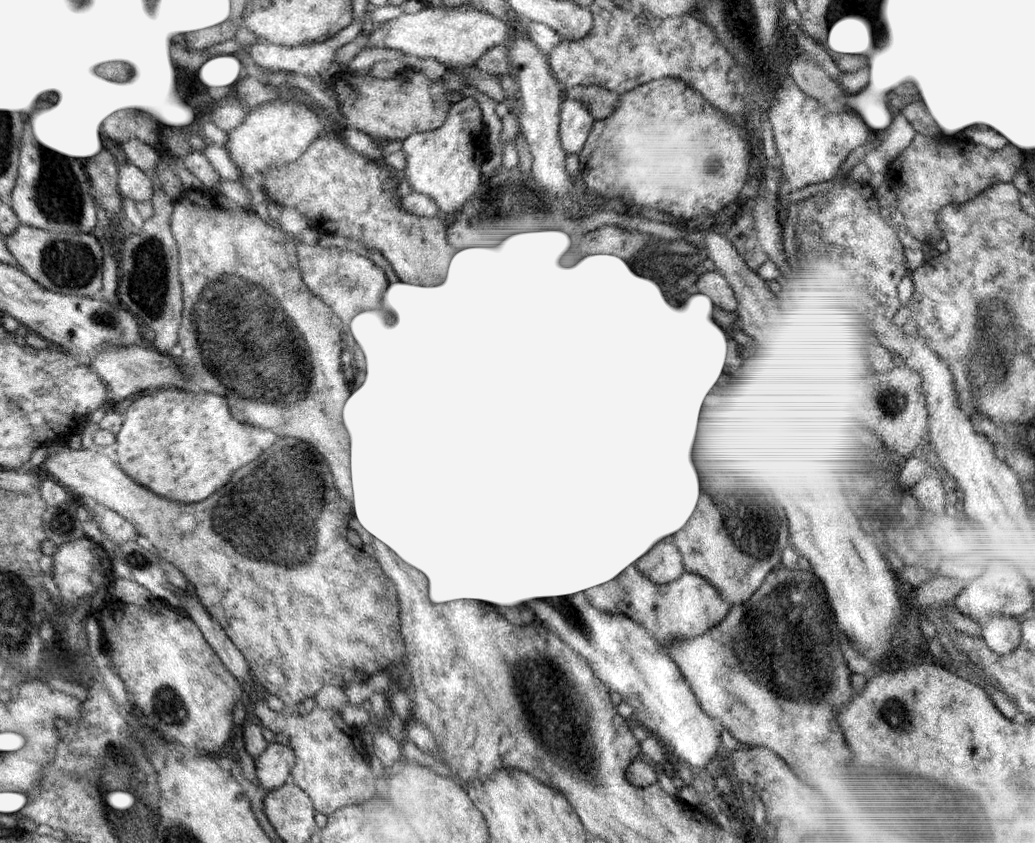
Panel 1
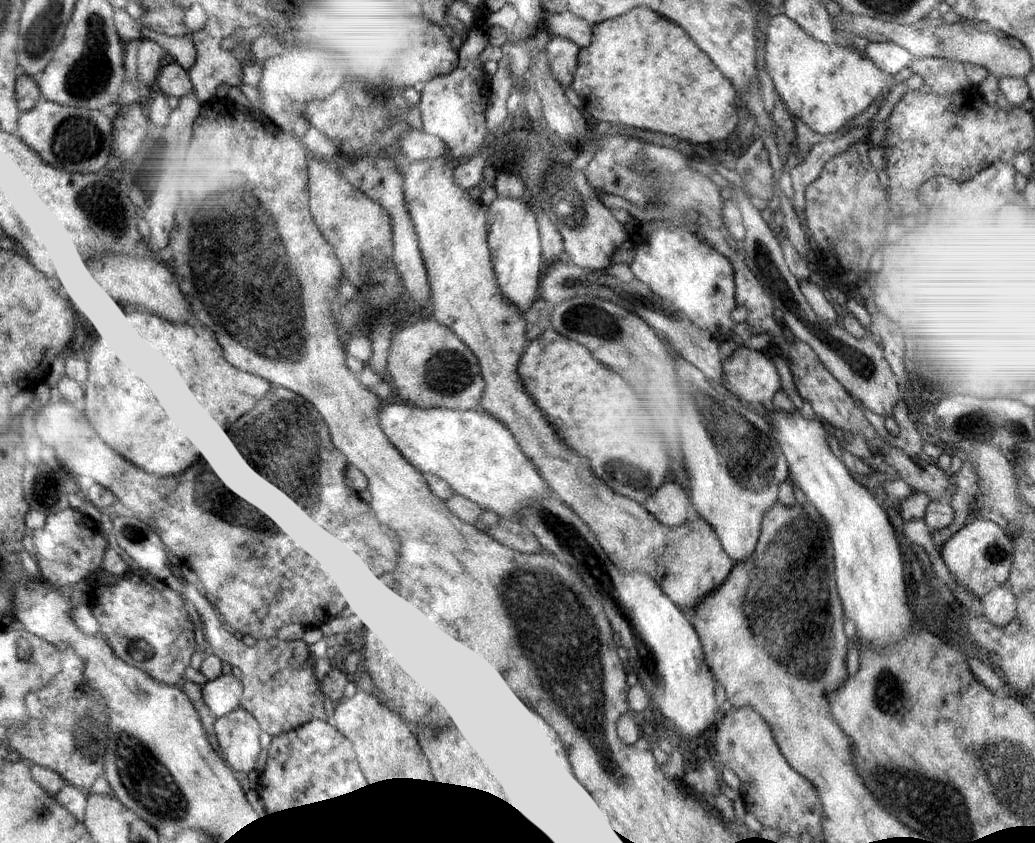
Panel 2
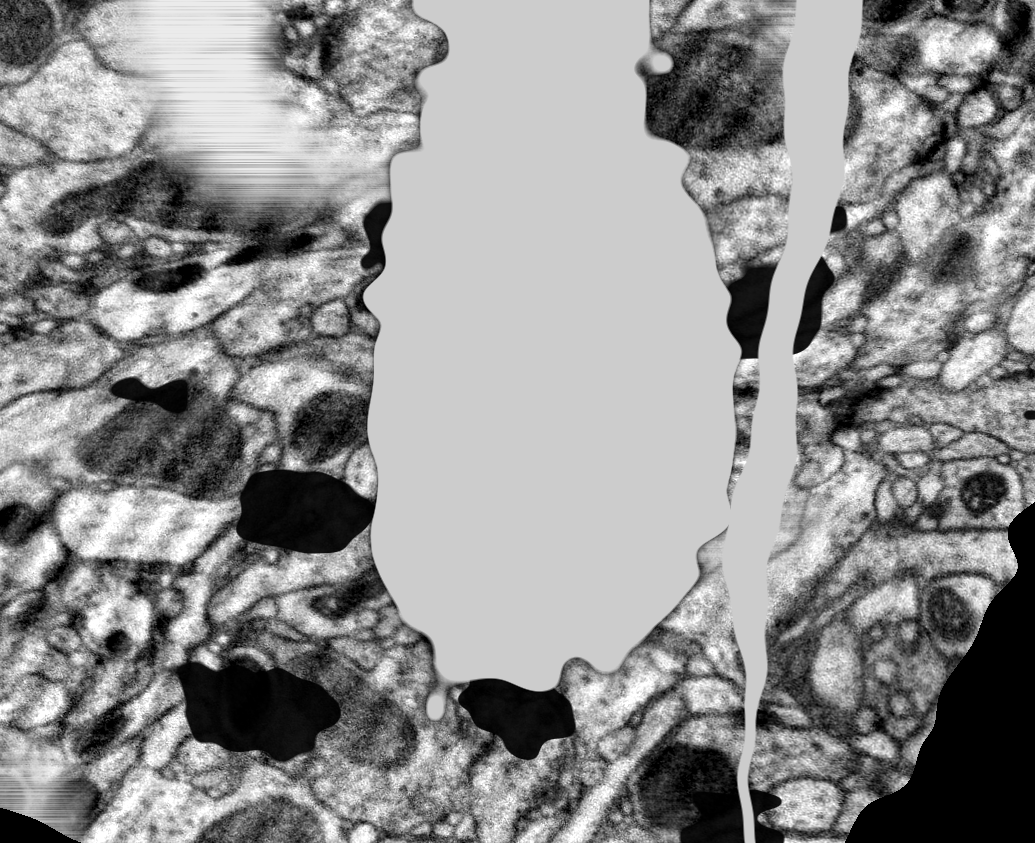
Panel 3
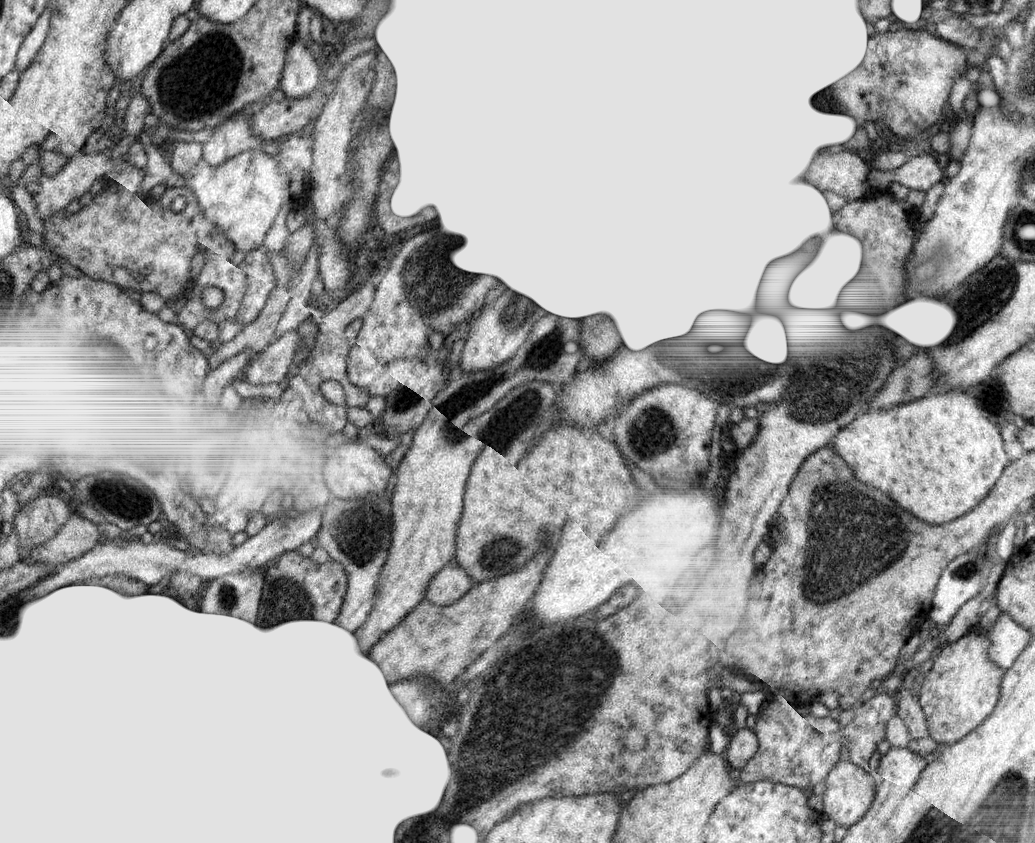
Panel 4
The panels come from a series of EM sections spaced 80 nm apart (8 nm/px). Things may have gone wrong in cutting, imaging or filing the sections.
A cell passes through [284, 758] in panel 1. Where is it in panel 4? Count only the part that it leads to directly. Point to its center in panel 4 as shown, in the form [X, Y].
[898, 771]

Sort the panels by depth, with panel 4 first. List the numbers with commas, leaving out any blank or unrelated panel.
4, 3, 2, 1

